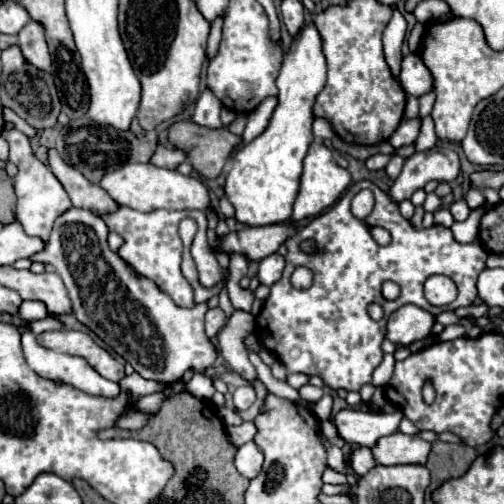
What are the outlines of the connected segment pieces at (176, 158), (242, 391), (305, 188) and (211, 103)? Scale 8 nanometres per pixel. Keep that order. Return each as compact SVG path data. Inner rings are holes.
M158 146L154 158L152 158L152 164L156 166L162 166L162 168L176 168L178 164L186 162L188 154L184 154L184 150L168 150L164 146Z
M250 384L236 388L236 392L234 392L234 404L236 404L238 410L246 410L248 406L252 406L254 400L256 400L256 392L254 392L254 388Z
M314 140L304 158L304 172L302 172L302 180L300 180L300 192L294 202L292 220L302 220L308 216L320 214L324 208L332 206L342 196L342 192L348 188L348 184L350 184L350 172L346 168L340 168L334 162L332 152L320 140Z
M204 90L196 102L196 108L194 108L194 122L202 124L206 128L212 128L212 130L222 128L220 110L222 110L220 100L210 90Z

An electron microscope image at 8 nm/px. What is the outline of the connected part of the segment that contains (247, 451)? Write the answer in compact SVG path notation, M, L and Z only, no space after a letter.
M246 442L244 446L240 446L236 460L234 460L238 472L248 480L260 474L262 462L264 462L264 456L260 454L260 448L256 446L256 442Z

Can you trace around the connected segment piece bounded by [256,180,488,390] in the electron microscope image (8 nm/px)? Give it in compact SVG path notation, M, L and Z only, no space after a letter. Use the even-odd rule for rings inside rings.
M362 180L352 184L346 194L324 214L316 216L308 226L300 228L292 238L286 240L286 268L282 278L270 286L270 296L266 298L262 312L256 316L256 324L260 328L260 340L264 344L264 348L274 354L290 374L294 372L302 372L302 374L318 374L324 384L328 384L332 390L360 390L364 384L370 382L374 368L382 362L382 340L384 340L384 332L386 332L386 320L388 316L398 310L404 304L416 304L416 306L424 306L428 312L432 312L434 316L444 312L444 310L456 310L460 306L470 306L476 298L478 298L478 290L476 290L476 278L478 274L484 270L486 266L486 258L488 252L480 246L480 244L460 244L454 240L454 234L450 228L446 226L438 226L434 224L432 228L414 228L406 218L402 218L398 204L394 204L386 192L382 192L376 184ZM360 188L368 188L374 192L374 210L372 214L366 218L366 224L360 222L352 212L350 212L350 202L354 198L354 194ZM368 226L382 226L390 232L392 242L388 246L378 246L374 242L374 238L368 232ZM304 240L312 240L316 244L316 252L308 254L300 248L300 244ZM298 266L306 266L314 272L314 282L308 290L296 290L290 284L290 276ZM432 274L446 274L454 280L454 284L458 286L458 298L448 304L448 306L430 306L428 300L424 298L424 282L428 276ZM386 280L392 280L400 286L400 296L396 300L386 300L382 298L382 284ZM376 302L384 308L384 318L380 322L374 322L366 308L368 304Z

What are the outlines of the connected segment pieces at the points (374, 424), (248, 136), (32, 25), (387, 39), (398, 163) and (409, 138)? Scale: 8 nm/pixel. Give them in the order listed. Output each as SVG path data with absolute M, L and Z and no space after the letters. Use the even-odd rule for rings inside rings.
M344 408L332 418L338 436L348 444L358 442L362 446L374 446L378 438L394 434L400 424L400 412L384 414L384 412L364 412L354 408Z
M266 98L266 100L248 116L248 124L246 124L246 130L244 130L244 134L242 134L244 144L250 142L250 140L254 140L256 136L260 136L260 134L266 130L266 126L268 126L268 122L270 122L272 112L274 112L276 106L278 106L278 98Z
M28 22L20 34L18 34L18 46L22 48L22 54L24 58L40 68L40 70L50 70L50 64L52 64L52 58L50 58L50 52L48 52L48 44L46 44L46 38L44 38L44 26L40 26L40 22Z
M394 8L392 20L388 22L388 26L384 30L384 56L386 56L386 62L396 78L400 72L404 36L406 36L406 18L398 8Z
M394 154L394 156L390 158L388 166L386 166L388 176L390 176L392 180L396 180L396 178L398 178L398 174L400 174L400 170L402 170L402 166L404 166L404 158L402 158L402 156L398 156L398 154Z
M406 118L402 120L402 124L398 126L398 130L392 134L392 138L388 140L394 148L402 148L402 146L412 146L420 134L420 124L422 120L416 118Z

